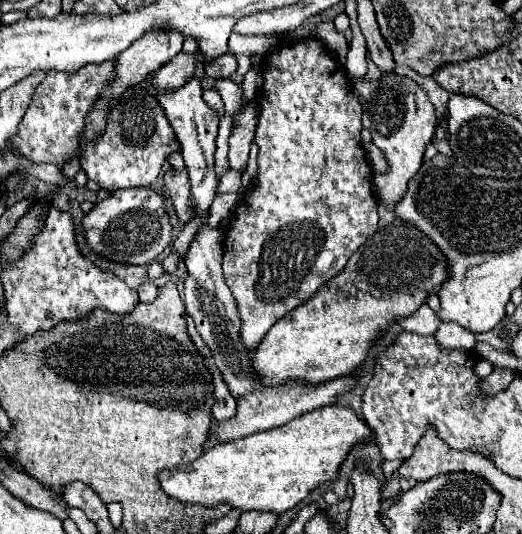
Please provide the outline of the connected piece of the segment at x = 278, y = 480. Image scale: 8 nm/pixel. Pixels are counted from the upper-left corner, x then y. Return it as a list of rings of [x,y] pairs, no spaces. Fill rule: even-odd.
[[[332,404],[304,412],[280,428],[212,446],[190,464],[162,470],[158,484],[170,498],[184,504],[200,504],[208,510],[226,502],[238,512],[284,514],[314,488],[334,480],[350,448],[368,436],[368,426],[360,422],[354,410]]]

